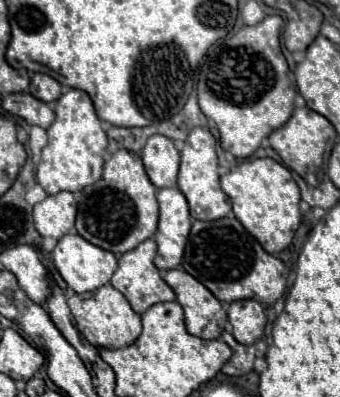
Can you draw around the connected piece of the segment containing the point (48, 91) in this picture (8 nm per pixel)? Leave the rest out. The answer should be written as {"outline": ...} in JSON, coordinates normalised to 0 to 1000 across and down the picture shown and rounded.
{"outline":[[[100,184],[94,189],[94,209],[88,209],[88,224],[82,224],[100,244],[147,259],[147,254],[165,254],[182,234],[182,219],[165,199],[153,199],[147,189],[135,184]]]}

